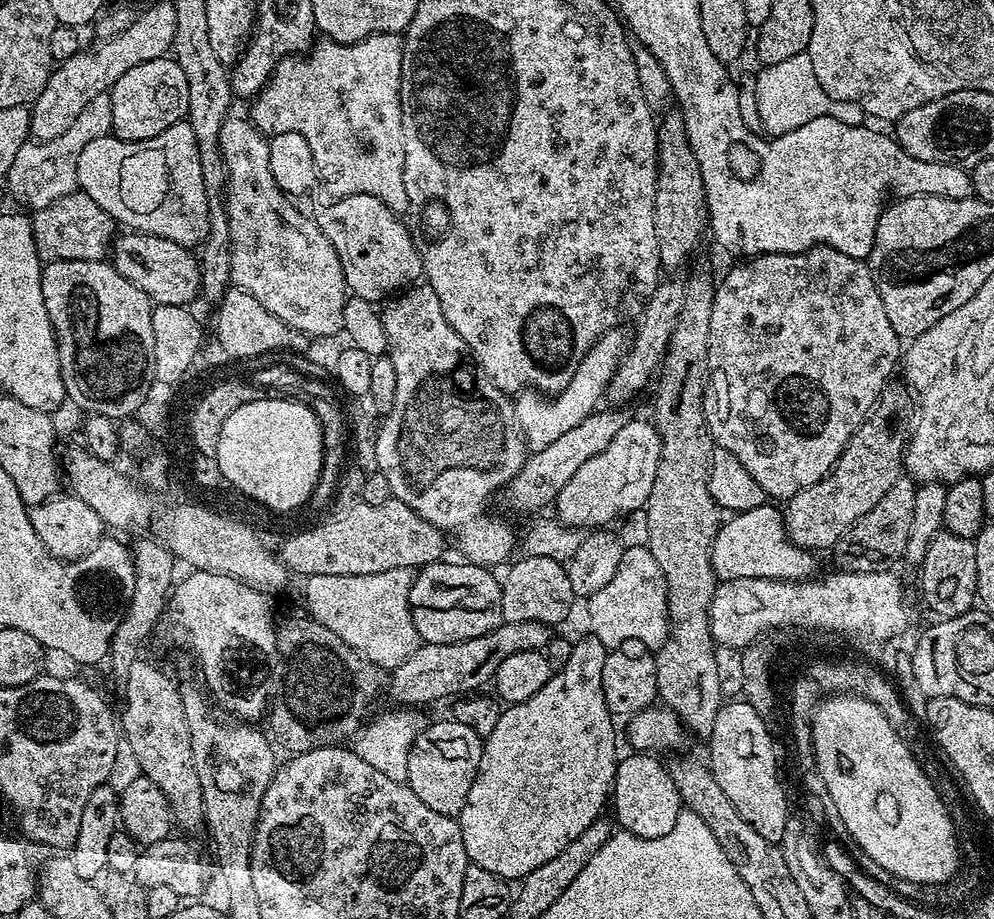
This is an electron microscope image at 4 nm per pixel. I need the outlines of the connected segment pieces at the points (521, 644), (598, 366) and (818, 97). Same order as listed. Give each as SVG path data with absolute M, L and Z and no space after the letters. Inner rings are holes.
M505 622L490 630L490 634L482 634L466 642L421 643L414 654L402 662L402 666L391 669L386 680L386 696L396 706L420 706L416 704L432 704L435 700L447 701L475 693L483 689L480 687L487 680L489 683L495 677L498 666L510 658L510 654L543 650L548 647L553 635L553 629L542 622Z
M613 330L601 336L595 346L584 355L582 362L576 365L576 373L570 380L570 386L566 386L561 392L549 396L535 390L525 390L519 393L514 402L516 423L519 424L525 445L529 449L535 450L550 446L550 442L562 438L566 430L578 426L578 422L582 422L587 416L597 411L599 404L596 403L605 399L608 383L614 378L616 367L624 359L626 338L624 342L622 333L623 331Z
M807 52L794 54L794 58L786 58L786 62L765 64L759 70L761 72L756 76L756 116L760 119L759 127L769 137L793 132L798 130L798 126L806 126L806 122L814 122L814 118L823 116L833 116L838 118L838 122L846 122L850 126L865 123L864 111L858 105L832 100L830 94L822 90L814 75L814 62L810 62Z

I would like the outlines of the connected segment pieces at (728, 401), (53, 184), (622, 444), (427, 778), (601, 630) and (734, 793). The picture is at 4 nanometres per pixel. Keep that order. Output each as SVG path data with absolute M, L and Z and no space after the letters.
M811 248L809 252L794 254L766 254L753 256L740 262L724 276L724 281L716 284L714 302L710 310L710 338L708 339L708 384L704 388L704 413L708 433L716 448L730 450L746 471L754 477L754 482L762 486L765 497L776 502L787 502L792 496L807 487L813 486L831 472L838 462L844 448L851 440L859 426L875 407L890 381L892 371L897 371L902 360L902 338L890 326L886 318L886 306L878 294L878 286L872 277L872 270L867 260L850 258L833 248Z
M107 92L98 94L98 98L90 98L82 114L74 118L70 130L58 134L58 138L49 140L36 140L22 146L18 150L18 158L14 158L14 166L10 166L6 183L8 188L16 196L25 196L32 210L48 207L51 203L77 191L76 163L78 154L86 150L86 142L94 142L94 138L102 138L112 132L112 98Z
M629 419L625 422L622 430L614 434L614 442L610 442L610 446L602 450L602 454L590 458L590 462L581 466L574 473L574 478L570 478L566 486L562 486L554 505L554 511L560 515L558 520L561 525L577 530L600 530L611 525L608 524L611 520L616 520L619 516L628 516L631 512L638 511L639 508L641 511L647 505L648 495L654 486L654 474L658 474L660 435L656 433L655 423L645 420Z
M445 718L437 724L429 723L421 728L414 746L410 750L410 770L407 785L430 810L438 810L438 814L459 817L462 806L466 806L466 794L470 794L470 786L474 786L474 778L478 774L478 762L482 762L484 741L470 726L462 726L462 722Z
M625 547L622 562L618 562L618 570L614 578L610 578L607 586L602 586L598 594L587 597L588 620L592 623L591 635L597 636L610 650L619 649L627 640L637 640L640 646L648 650L655 650L668 639L670 621L668 618L668 583L664 581L662 570L658 570L658 562L654 562L654 554L648 552L647 547Z
M732 698L721 703L718 710L718 718L714 718L714 730L707 737L708 756L712 777L722 786L722 794L734 802L734 810L766 838L766 842L780 844L786 834L786 822L790 815L788 809L788 796L784 793L784 784L780 781L780 768L776 765L776 748L772 745L772 736L768 733L769 721L761 717L757 710L747 703L743 698Z

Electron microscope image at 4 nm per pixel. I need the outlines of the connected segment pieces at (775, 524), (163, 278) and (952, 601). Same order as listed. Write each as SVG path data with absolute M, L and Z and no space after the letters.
M772 502L725 519L712 543L712 568L720 582L738 578L806 580L815 573L815 558L811 551L792 544L784 528L783 511Z
M128 230L125 233L125 236L115 237L110 249L110 263L126 282L134 282L142 294L149 296L153 305L182 308L200 296L200 262L189 249L178 242L170 242L170 238L151 236L148 232Z
M947 530L931 540L926 558L919 567L920 588L925 604L939 619L960 617L971 611L977 601L977 552L973 541Z

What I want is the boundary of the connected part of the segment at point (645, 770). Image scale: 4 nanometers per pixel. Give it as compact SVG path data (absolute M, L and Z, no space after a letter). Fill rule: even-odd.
M653 753L628 754L626 758L621 757L616 765L612 791L615 821L623 831L634 833L636 837L662 838L674 830L678 814L684 810L680 791L661 757Z

